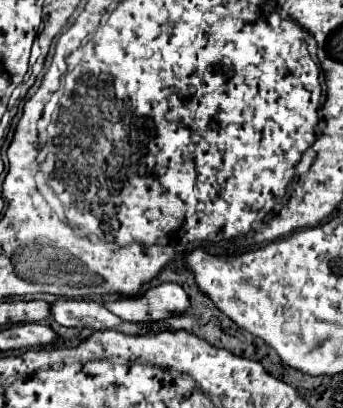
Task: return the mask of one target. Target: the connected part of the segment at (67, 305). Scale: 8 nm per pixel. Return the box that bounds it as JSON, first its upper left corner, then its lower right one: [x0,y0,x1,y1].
[51,299,123,331]

